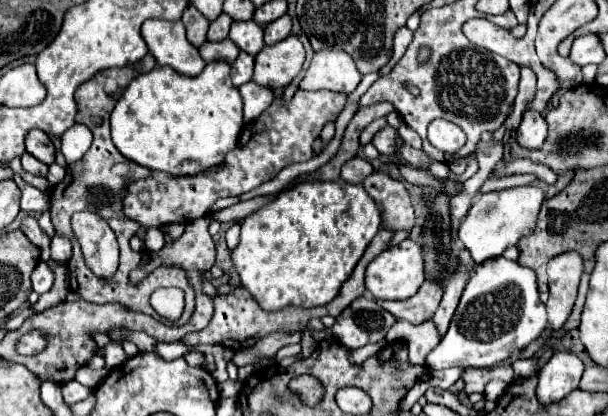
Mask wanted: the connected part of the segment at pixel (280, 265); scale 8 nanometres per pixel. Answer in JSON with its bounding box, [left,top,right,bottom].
[230,179,380,311]

